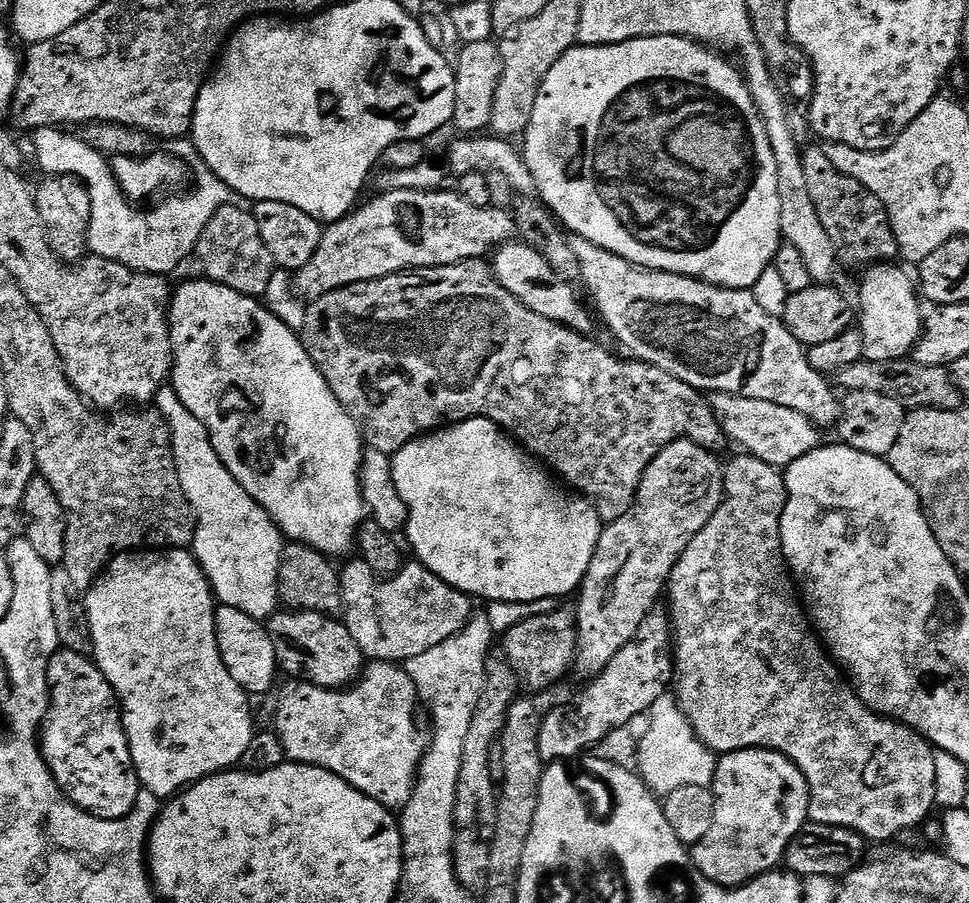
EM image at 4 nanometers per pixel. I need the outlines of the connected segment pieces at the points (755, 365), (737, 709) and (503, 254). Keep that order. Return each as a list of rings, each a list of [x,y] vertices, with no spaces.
[[[579,238],[571,241],[571,247],[581,263],[582,284],[592,291],[592,298],[596,302],[597,308],[595,308],[595,311],[598,313],[598,316],[598,311],[600,311],[601,318],[608,323],[613,334],[620,339],[621,346],[629,348],[632,351],[629,353],[635,359],[643,360],[645,364],[658,366],[662,370],[666,370],[666,374],[674,374],[674,378],[686,382],[691,388],[699,388],[705,394],[725,392],[726,394],[741,396],[742,398],[758,398],[758,402],[774,402],[778,406],[786,406],[790,410],[798,410],[798,414],[810,418],[810,422],[814,422],[817,428],[821,430],[827,430],[827,428],[835,429],[839,425],[842,400],[839,395],[836,397],[837,389],[835,387],[832,389],[828,385],[829,377],[825,373],[814,370],[814,366],[810,366],[807,351],[801,347],[798,338],[791,333],[785,321],[781,317],[766,314],[766,310],[762,310],[762,306],[758,306],[752,291],[743,288],[720,288],[716,284],[707,284],[704,280],[696,280],[693,276],[639,268],[636,264],[626,262],[626,258],[618,258],[618,254],[610,254],[610,250],[602,250],[602,246],[594,246],[594,242],[588,242]]]
[[[736,455],[740,456],[727,461],[724,469],[724,501],[718,506],[714,518],[710,518],[710,522],[706,522],[706,526],[693,538],[690,546],[686,546],[674,566],[672,577],[668,580],[666,604],[668,600],[672,607],[670,619],[674,629],[674,695],[680,702],[680,709],[688,715],[696,736],[713,752],[723,754],[743,748],[769,748],[771,752],[781,752],[783,756],[790,758],[790,762],[794,762],[794,766],[802,770],[808,783],[808,819],[811,823],[849,828],[862,834],[869,842],[892,840],[895,836],[918,827],[920,823],[923,825],[929,819],[927,816],[931,814],[932,807],[937,807],[936,752],[913,728],[907,728],[889,717],[879,716],[877,712],[867,708],[846,679],[845,673],[838,667],[837,661],[826,651],[808,619],[798,585],[782,550],[782,514],[788,501],[784,472],[753,456]]]
[[[523,242],[503,244],[491,257],[490,267],[496,274],[496,281],[506,290],[510,290],[510,294],[514,294],[518,302],[534,310],[534,314],[542,314],[542,318],[550,318],[554,322],[572,328],[575,332],[588,334],[593,331],[591,329],[593,313],[590,308],[588,313],[587,306],[580,301],[579,294],[575,292],[576,288],[560,278],[546,262],[546,258],[531,245]]]

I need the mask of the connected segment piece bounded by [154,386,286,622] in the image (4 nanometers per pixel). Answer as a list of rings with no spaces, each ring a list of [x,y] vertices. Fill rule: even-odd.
[[[171,386],[160,389],[159,396],[154,401],[155,407],[168,424],[172,432],[172,453],[178,470],[178,478],[182,482],[182,490],[196,511],[196,537],[193,538],[190,548],[200,563],[200,569],[206,574],[208,585],[212,588],[212,595],[223,606],[234,606],[234,610],[242,610],[242,614],[250,614],[250,618],[264,622],[275,615],[280,604],[278,590],[278,574],[280,563],[284,557],[286,537],[280,528],[272,521],[270,514],[246,494],[246,490],[232,477],[230,470],[218,458],[214,450],[208,431],[186,410],[182,398],[178,398]]]

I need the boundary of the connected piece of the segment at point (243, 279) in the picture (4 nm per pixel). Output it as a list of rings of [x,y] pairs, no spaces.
[[[233,204],[222,206],[214,218],[206,222],[195,255],[200,256],[203,275],[207,279],[215,284],[230,286],[230,290],[238,290],[238,294],[243,296],[263,298],[266,286],[270,286],[270,278],[278,270],[266,242],[262,242],[255,215],[248,208]]]

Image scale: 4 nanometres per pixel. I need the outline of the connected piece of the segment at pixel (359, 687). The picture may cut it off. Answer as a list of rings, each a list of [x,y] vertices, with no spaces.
[[[374,660],[349,687],[331,689],[299,683],[281,694],[276,708],[274,731],[280,737],[285,757],[297,764],[313,764],[330,770],[362,794],[374,798],[374,802],[393,810],[403,809],[412,796],[418,769],[430,743],[429,733],[420,729],[420,720],[416,717],[418,697],[407,667],[390,660]]]

